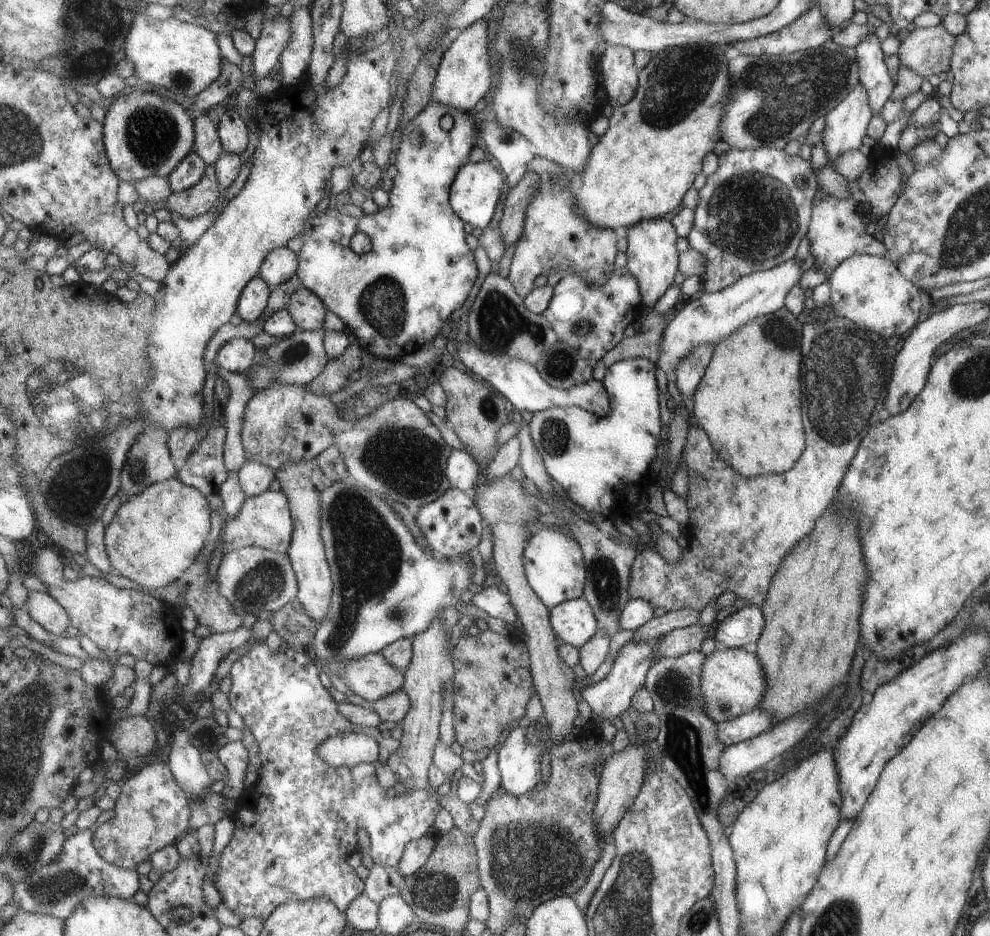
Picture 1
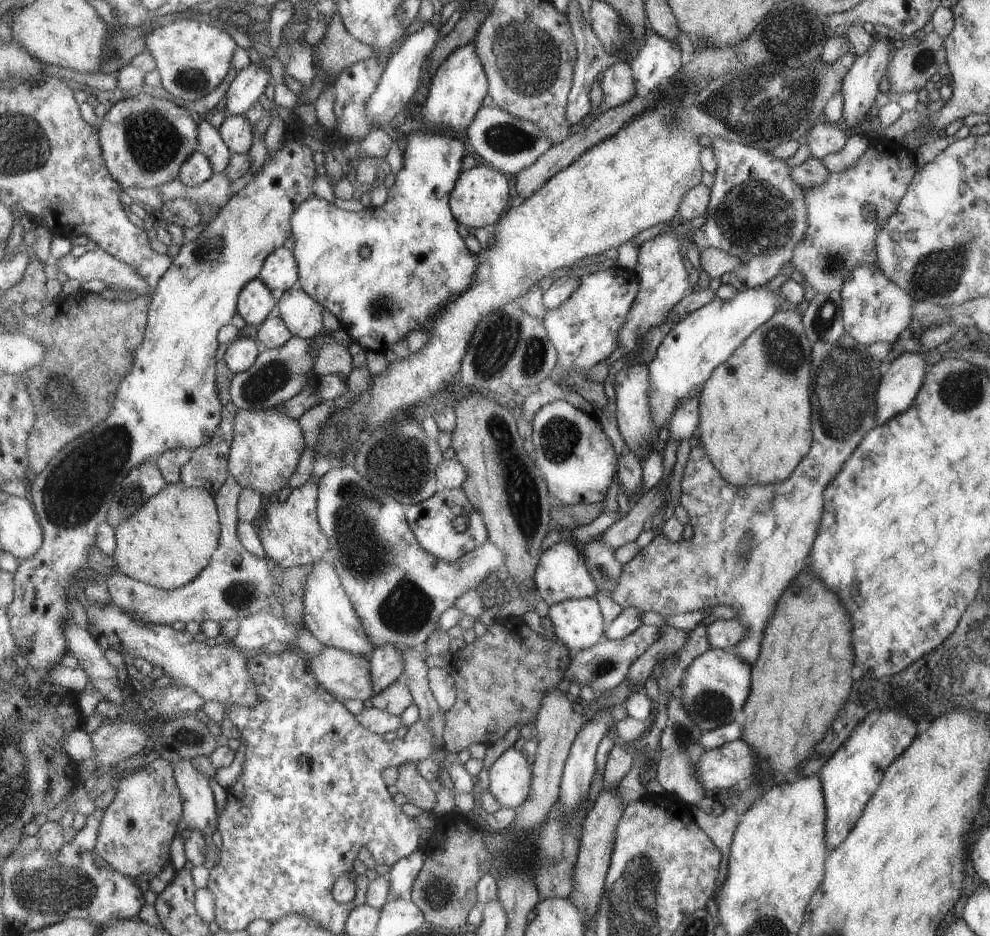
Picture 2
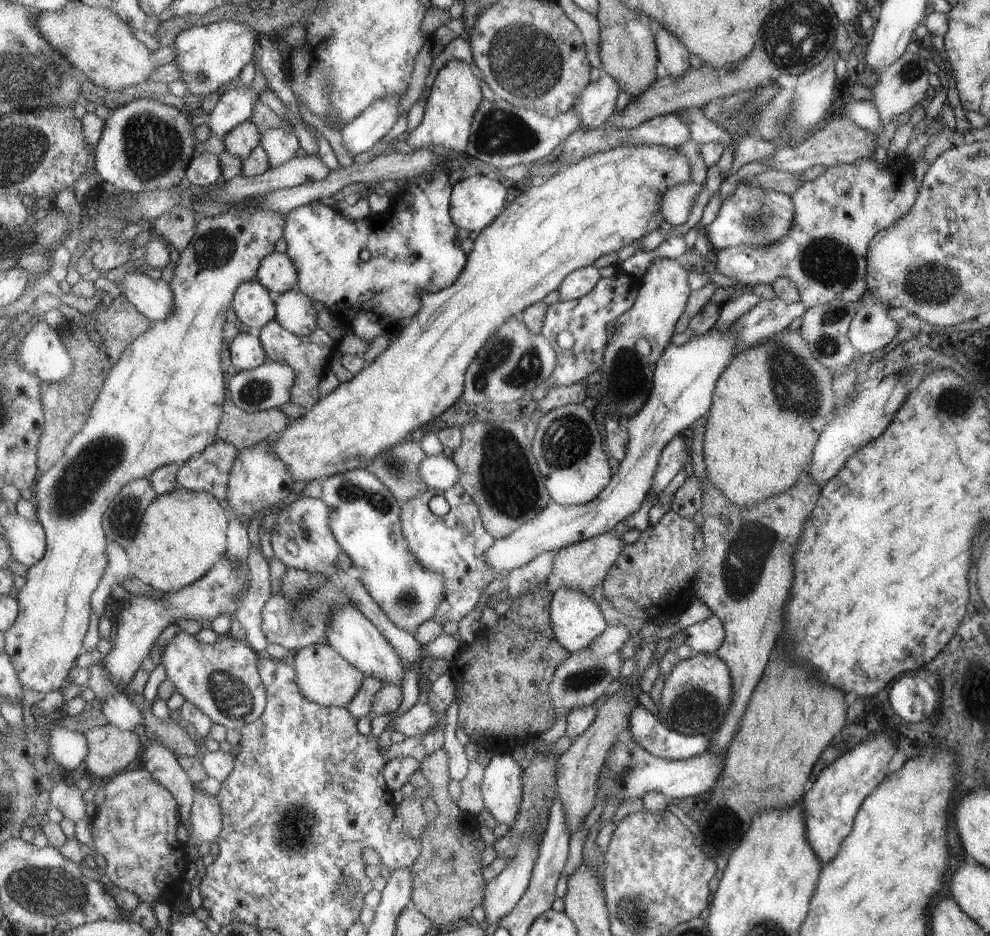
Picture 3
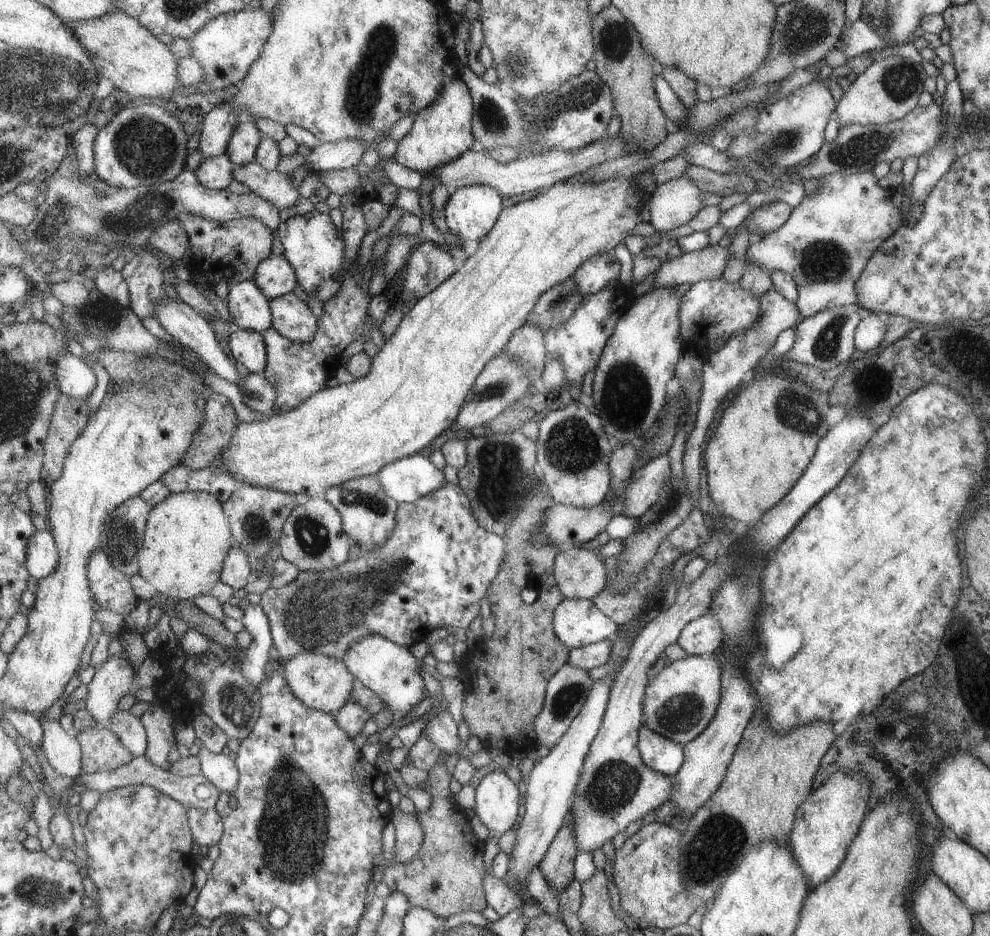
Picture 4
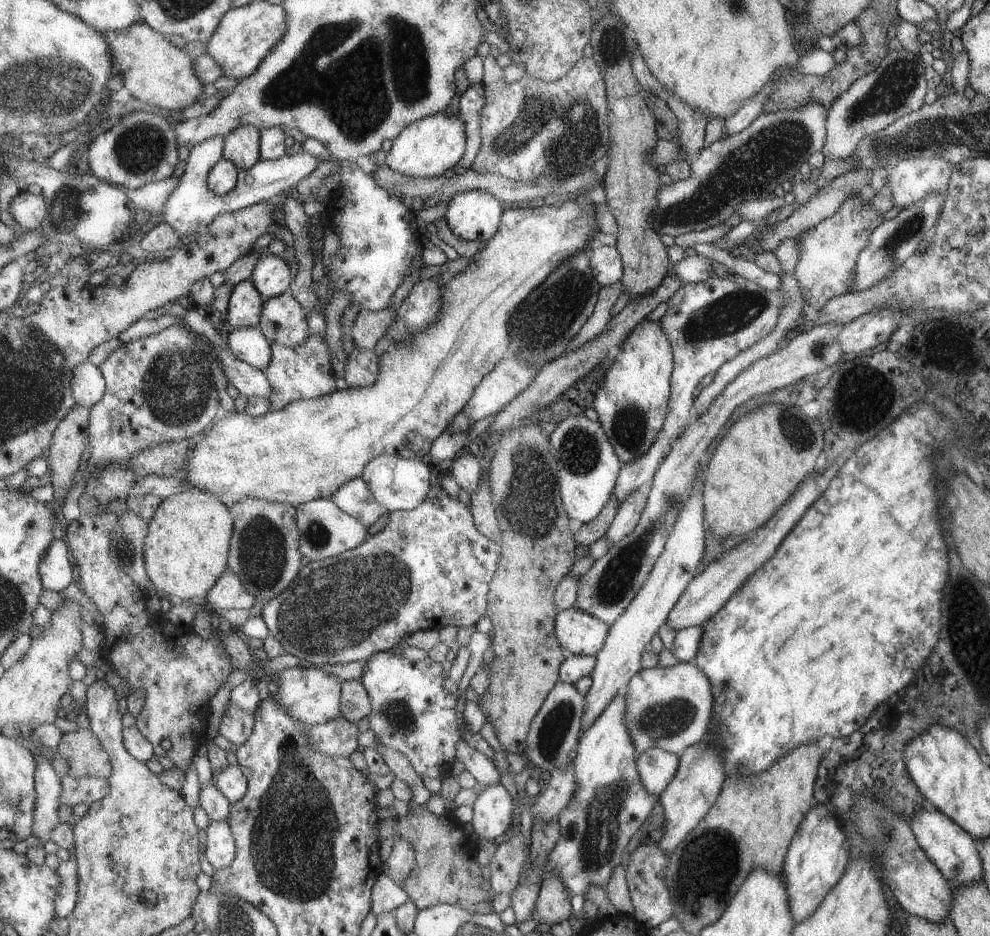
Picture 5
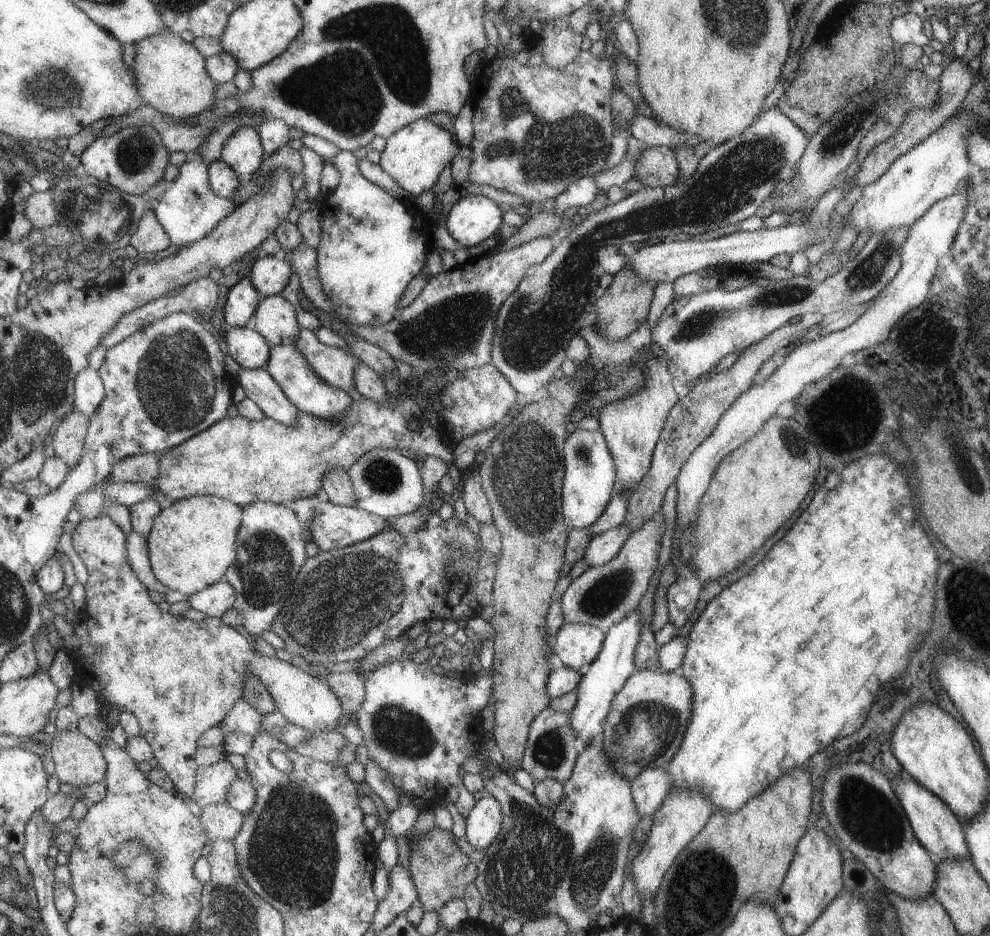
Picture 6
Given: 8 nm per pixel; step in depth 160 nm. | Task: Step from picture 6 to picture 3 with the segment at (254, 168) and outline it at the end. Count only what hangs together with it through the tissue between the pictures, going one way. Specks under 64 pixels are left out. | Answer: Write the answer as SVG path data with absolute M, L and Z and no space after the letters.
M244 121L238 124L224 138L225 150L233 156L245 160L259 145L262 144L262 132L253 122Z

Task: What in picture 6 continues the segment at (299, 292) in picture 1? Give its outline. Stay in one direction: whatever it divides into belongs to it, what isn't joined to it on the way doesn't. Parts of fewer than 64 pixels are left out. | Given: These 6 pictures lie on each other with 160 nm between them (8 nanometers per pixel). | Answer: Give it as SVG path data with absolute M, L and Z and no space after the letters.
M281 293L262 298L254 316L255 329L273 346L297 344L300 339L297 310Z

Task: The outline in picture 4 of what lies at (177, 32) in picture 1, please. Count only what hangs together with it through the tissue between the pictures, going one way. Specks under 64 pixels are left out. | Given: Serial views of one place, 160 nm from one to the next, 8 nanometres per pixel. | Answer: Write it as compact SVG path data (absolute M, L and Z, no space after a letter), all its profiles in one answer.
M264 8L246 9L246 12L228 12L208 22L196 35L189 37L187 42L195 57L205 69L205 82L212 90L219 90L229 85L239 85L250 73L253 63L260 58L265 43L274 31L275 18Z

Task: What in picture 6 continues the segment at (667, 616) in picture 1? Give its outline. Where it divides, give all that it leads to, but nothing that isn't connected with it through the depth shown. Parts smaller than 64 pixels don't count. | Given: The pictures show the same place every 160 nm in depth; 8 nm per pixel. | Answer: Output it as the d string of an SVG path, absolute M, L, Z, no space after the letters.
M549 705L531 723L522 768L528 772L535 782L550 778L566 783L572 777L576 760L584 751L587 743L575 735L570 720L570 712L558 711Z

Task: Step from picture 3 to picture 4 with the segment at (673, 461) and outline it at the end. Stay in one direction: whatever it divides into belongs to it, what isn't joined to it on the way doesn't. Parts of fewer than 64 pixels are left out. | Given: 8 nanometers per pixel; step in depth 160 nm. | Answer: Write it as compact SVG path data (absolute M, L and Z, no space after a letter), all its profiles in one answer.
M665 453L634 472L626 490L626 509L622 514L639 518L659 500L665 483L672 480L671 460Z

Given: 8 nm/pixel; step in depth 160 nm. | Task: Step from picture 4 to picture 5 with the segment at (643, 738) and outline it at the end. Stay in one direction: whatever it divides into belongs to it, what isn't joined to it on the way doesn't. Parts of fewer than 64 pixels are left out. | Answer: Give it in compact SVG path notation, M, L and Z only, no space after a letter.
M651 747L638 755L643 784L659 795L669 786L680 765L680 756L664 748Z

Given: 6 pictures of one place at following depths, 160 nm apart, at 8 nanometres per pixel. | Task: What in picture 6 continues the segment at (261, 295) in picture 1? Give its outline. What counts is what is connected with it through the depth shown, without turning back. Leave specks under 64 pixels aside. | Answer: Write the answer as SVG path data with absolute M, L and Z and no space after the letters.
M251 276L242 278L228 292L225 306L225 320L231 327L247 326L262 300Z

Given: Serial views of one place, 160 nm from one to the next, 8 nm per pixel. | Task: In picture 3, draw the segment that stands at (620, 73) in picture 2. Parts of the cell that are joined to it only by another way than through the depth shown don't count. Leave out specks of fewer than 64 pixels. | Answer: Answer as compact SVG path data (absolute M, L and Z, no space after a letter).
M602 73L579 95L575 107L582 116L581 129L596 129L615 113L617 98L621 94L621 83L614 76Z

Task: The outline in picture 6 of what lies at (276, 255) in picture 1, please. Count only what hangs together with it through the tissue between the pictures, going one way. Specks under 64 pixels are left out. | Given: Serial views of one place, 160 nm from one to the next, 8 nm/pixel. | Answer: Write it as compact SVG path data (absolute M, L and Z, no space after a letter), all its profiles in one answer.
M276 255L259 256L251 269L251 277L261 297L278 295L287 288L294 268L285 258Z

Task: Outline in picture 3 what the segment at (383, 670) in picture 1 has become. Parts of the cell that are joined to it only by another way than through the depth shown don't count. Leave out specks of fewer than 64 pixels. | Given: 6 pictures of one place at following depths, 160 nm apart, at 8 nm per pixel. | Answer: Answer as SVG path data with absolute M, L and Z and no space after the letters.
M329 642L324 646L323 644L316 644L302 648L295 655L294 667L298 674L296 682L300 685L301 692L306 698L328 707L346 707L357 696L365 679L364 672L353 666L344 656L341 656L341 653L337 652L337 649Z

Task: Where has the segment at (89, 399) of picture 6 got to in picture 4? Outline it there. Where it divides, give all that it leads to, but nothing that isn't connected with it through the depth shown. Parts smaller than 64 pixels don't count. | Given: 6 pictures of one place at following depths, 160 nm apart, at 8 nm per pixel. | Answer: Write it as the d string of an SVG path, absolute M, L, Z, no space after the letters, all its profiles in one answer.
M68 351L57 356L54 362L57 384L63 394L77 398L88 398L97 386L95 371L89 368L81 357Z

